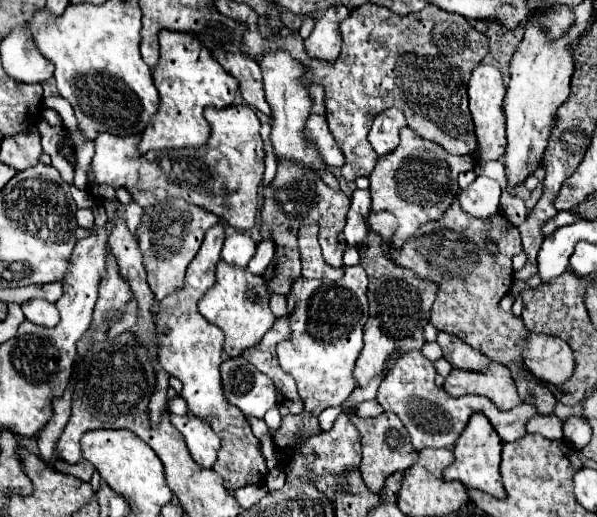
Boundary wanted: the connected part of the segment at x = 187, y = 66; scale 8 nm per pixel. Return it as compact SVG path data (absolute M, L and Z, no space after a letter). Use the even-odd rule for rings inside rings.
M161 32L159 46L161 58L153 70L153 80L161 96L161 106L141 136L141 156L149 150L201 148L211 136L211 128L203 118L203 110L207 106L229 108L239 88L237 80L233 80L233 76L229 76L229 72L225 72L221 64L211 58L211 52L207 48L201 48L201 42L197 38L183 32Z

